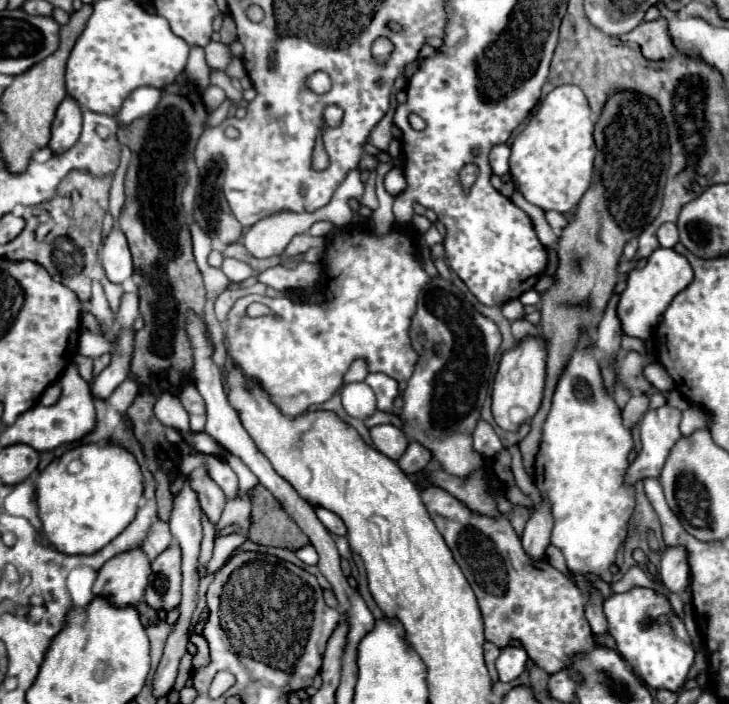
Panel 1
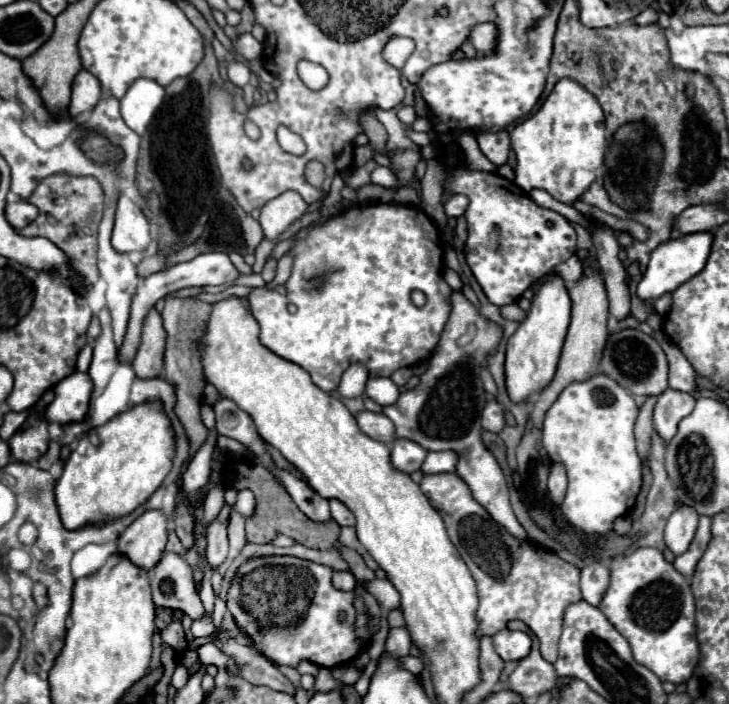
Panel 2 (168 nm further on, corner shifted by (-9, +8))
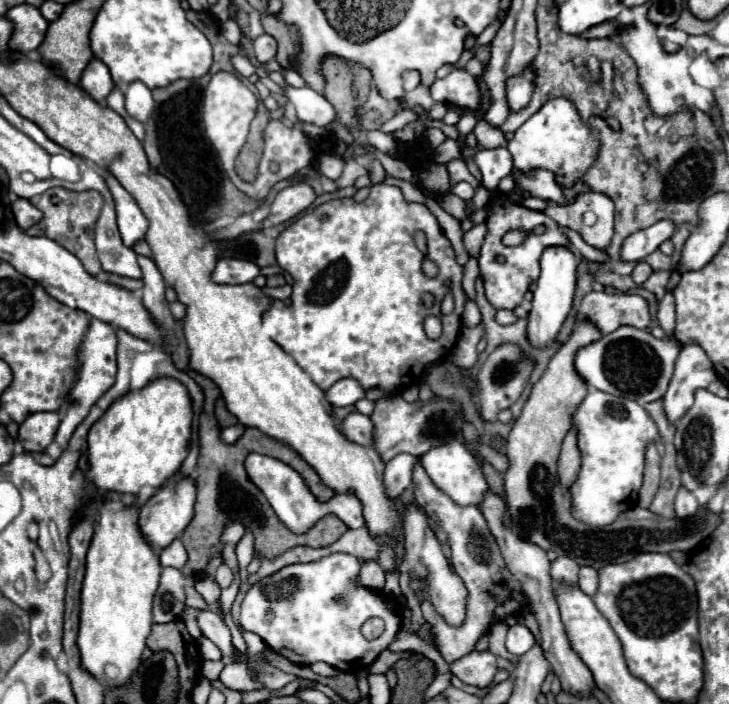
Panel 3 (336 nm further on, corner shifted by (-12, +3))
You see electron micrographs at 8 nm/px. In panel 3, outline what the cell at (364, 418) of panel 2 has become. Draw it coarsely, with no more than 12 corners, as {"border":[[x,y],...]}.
{"border":[[352,412],[342,430],[350,442],[372,446],[370,416]]}

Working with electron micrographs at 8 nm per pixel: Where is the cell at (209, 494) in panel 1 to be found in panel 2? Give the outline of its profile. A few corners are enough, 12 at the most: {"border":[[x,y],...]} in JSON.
{"border":[[225,505],[207,529],[207,563],[219,567],[227,557]]}

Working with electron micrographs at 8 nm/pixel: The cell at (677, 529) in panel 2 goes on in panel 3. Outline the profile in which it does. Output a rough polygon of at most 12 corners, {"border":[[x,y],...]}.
{"border":[[686,488],[676,496],[676,518],[692,518],[700,504]]}

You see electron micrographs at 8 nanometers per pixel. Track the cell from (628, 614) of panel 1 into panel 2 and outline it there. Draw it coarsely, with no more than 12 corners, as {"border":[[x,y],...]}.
{"border":[[653,547],[611,559],[599,609],[661,681],[699,663],[689,579]]}

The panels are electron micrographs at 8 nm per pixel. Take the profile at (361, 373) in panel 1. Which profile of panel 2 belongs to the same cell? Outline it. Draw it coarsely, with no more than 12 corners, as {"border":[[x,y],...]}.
{"border":[[355,363],[343,373],[337,391],[341,397],[365,393],[365,365]]}

